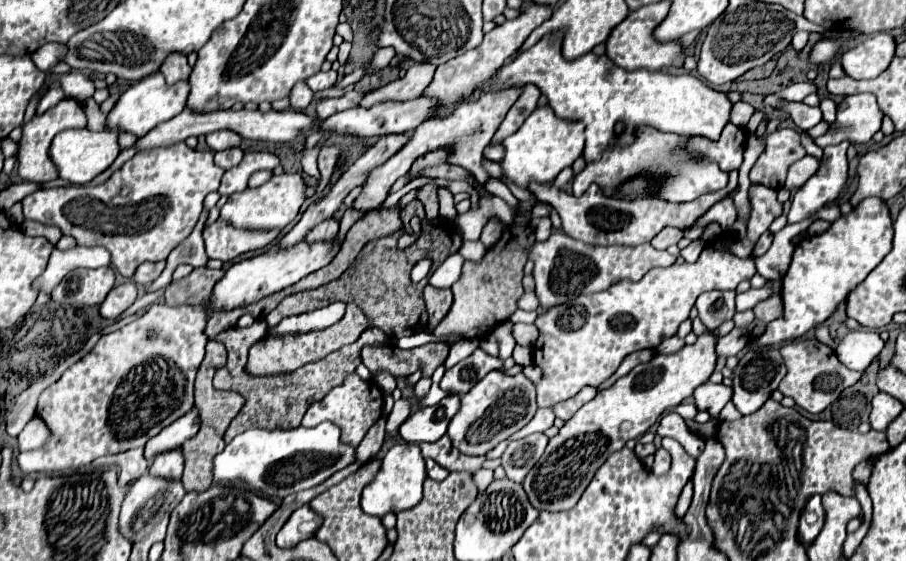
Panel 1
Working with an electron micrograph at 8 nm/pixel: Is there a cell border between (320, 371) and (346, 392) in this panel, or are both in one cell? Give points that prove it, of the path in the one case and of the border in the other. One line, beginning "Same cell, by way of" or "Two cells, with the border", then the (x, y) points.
Two cells, with the border (301, 426), (307, 409), (313, 403), (324, 399), (331, 389), (340, 385), (349, 375), (355, 372)

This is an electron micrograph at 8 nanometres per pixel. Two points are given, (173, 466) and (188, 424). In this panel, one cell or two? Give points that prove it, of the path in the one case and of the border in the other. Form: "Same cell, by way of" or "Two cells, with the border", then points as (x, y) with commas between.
Two cells, with the border (149, 461), (155, 460), (155, 457), (157, 455), (163, 454), (165, 451), (170, 451), (174, 448), (181, 448)

